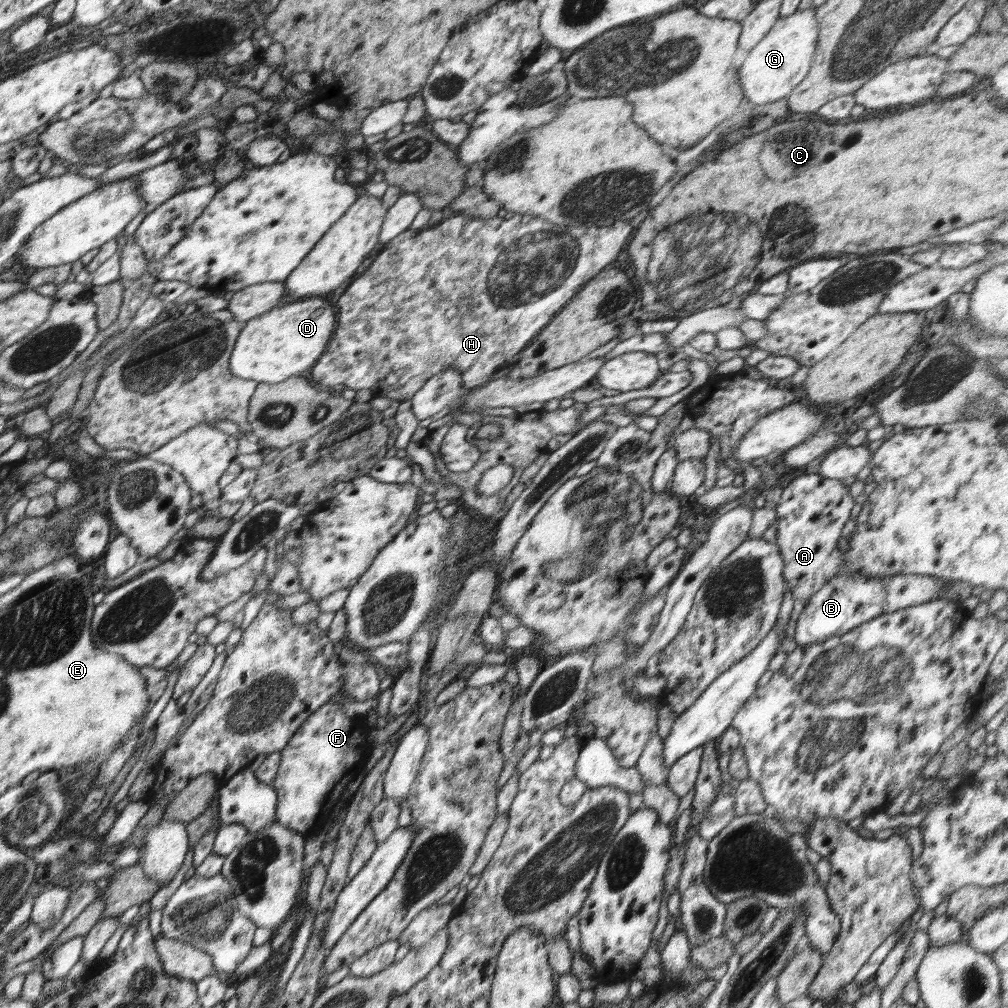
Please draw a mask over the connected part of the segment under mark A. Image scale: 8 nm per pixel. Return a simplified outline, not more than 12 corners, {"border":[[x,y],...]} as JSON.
{"border":[[803,474],[775,506],[795,599],[837,575],[855,498]]}

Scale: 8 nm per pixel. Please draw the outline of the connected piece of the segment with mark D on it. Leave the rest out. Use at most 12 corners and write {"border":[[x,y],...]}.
{"border":[[322,298],[248,320],[230,373],[278,383],[313,368],[334,332]]}

